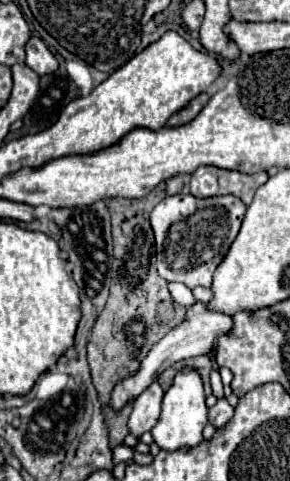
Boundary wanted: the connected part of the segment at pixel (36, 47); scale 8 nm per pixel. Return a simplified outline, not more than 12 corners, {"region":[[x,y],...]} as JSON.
{"region":[[38,36],[26,44],[26,64],[40,76],[58,68],[58,60]]}

